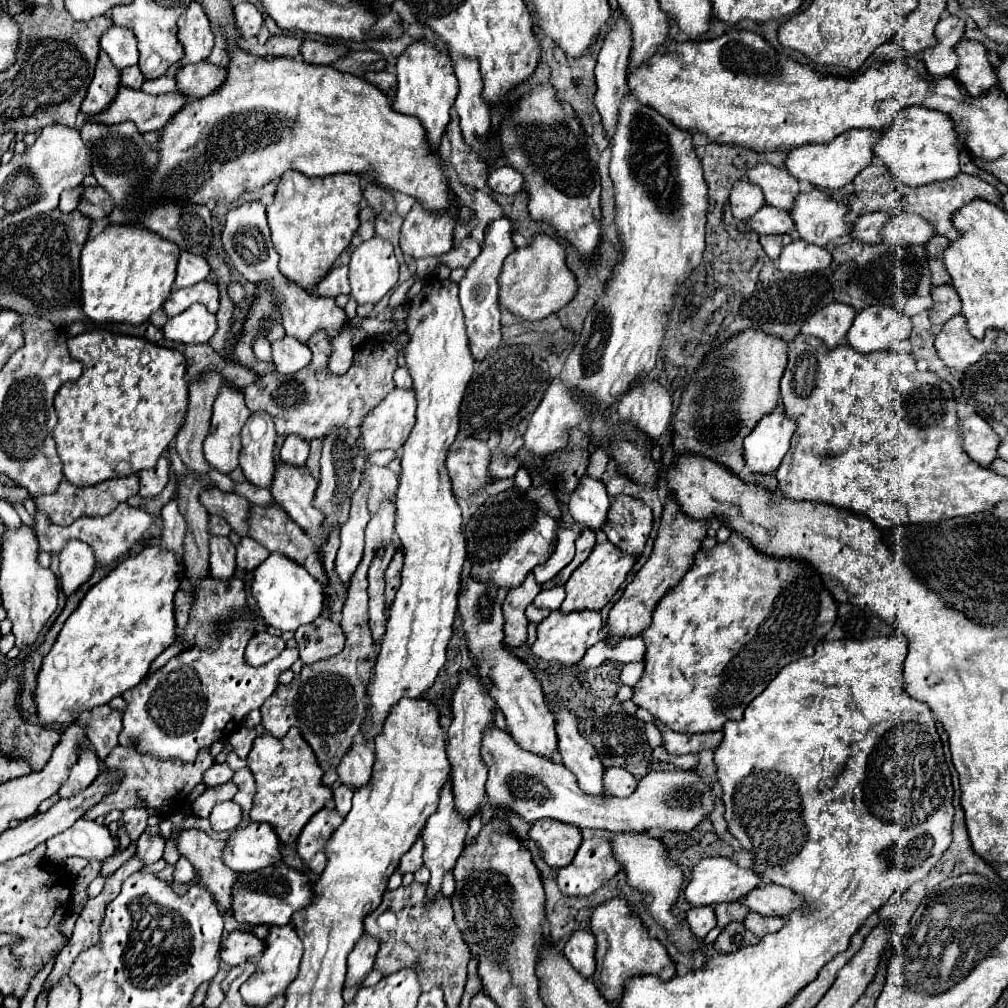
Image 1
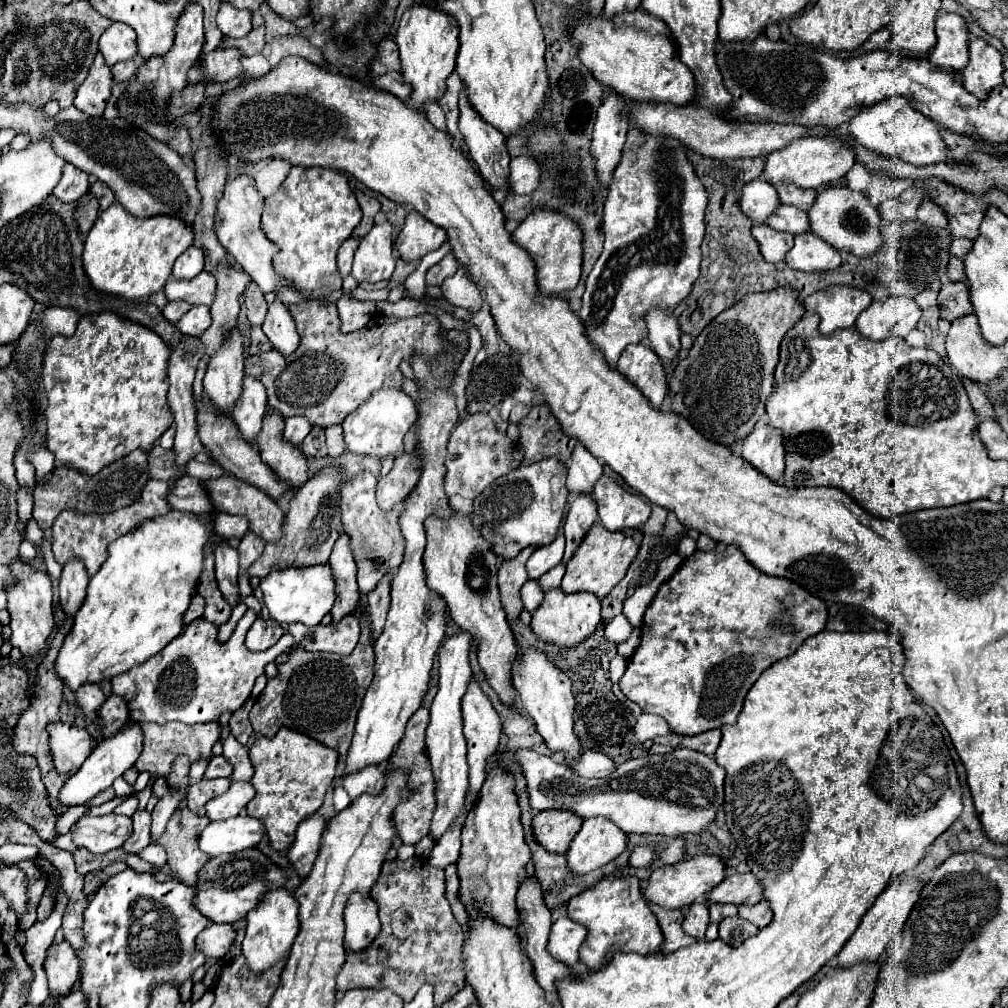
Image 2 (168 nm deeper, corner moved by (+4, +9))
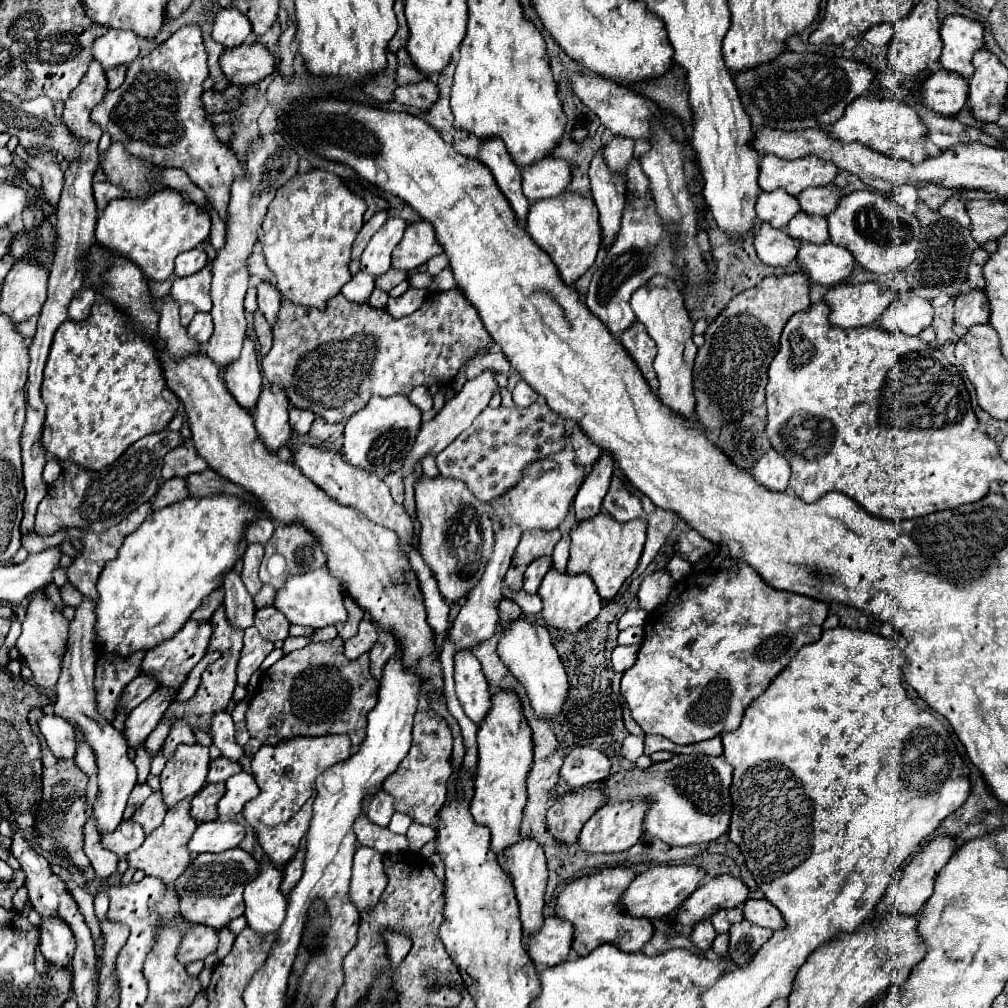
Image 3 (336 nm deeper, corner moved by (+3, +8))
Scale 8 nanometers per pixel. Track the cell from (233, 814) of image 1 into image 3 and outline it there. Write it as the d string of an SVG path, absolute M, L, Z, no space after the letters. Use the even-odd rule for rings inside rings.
M241 771L233 777L227 779L227 793L223 795L223 799L219 801L219 817L221 819L231 819L233 815L237 815L243 805L251 799L255 799L259 795L259 787L253 779L253 775Z

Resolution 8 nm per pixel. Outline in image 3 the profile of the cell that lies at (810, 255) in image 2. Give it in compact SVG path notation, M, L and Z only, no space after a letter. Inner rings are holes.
M801 241L797 263L813 283L833 287L853 271L855 259L851 257L851 253L847 253L847 249L831 241L821 245Z

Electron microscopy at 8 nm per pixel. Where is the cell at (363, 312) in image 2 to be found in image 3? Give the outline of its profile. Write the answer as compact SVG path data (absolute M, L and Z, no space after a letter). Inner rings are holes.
M357 273L343 289L341 289L341 293L349 299L349 301L355 301L355 303L359 303L359 305L363 305L363 303L369 303L369 297L371 297L371 293L373 293L373 289L375 289L375 279L373 277L367 277L367 273Z

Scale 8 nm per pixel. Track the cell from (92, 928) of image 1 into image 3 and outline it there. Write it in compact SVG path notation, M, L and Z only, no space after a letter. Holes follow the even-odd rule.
M153 793L153 795L133 813L133 821L143 827L145 835L149 835L151 831L155 831L155 829L161 825L165 813L167 813L167 807L163 805L161 793Z

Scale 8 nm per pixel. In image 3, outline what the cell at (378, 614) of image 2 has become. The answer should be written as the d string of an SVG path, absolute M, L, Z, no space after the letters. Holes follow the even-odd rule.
M371 621L375 625L375 631L379 635L379 639L375 641L375 645L369 651L369 659L371 659L371 673L375 673L377 679L381 679L381 671L383 665L387 663L387 659L395 653L397 649L397 639L391 631L385 631L381 625L377 625L375 621Z

